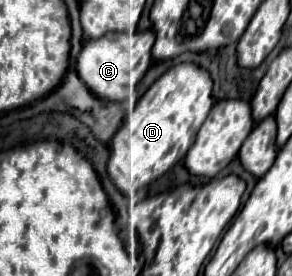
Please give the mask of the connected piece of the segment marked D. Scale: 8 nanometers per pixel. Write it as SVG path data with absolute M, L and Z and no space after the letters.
M178 64L166 70L136 102L134 110L126 114L118 134L110 140L110 160L108 160L108 174L116 188L122 194L132 194L142 186L148 186L152 180L162 176L166 170L170 170L192 146L198 128L206 120L210 108L214 104L212 98L212 82L206 68L200 68L196 64Z

